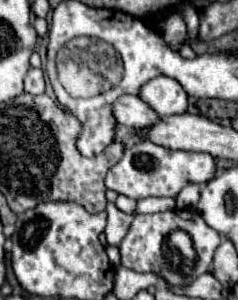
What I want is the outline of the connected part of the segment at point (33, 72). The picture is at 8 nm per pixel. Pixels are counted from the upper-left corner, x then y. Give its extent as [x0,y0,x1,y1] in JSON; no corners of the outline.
[24,68,44,94]

